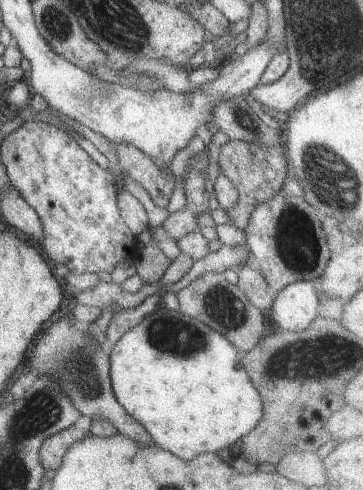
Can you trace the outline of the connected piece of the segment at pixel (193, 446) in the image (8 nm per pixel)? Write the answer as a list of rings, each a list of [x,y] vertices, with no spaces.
[[[162,305],[153,310],[148,316],[145,316],[137,327],[132,327],[125,332],[115,345],[109,346],[110,380],[113,393],[117,401],[132,415],[145,429],[150,433],[150,437],[159,448],[167,450],[173,455],[184,459],[185,461],[193,459],[201,454],[217,453],[221,449],[227,449],[234,443],[237,443],[241,437],[245,437],[249,431],[255,429],[255,426],[263,417],[263,401],[258,389],[253,385],[249,374],[241,365],[241,355],[238,349],[225,337],[220,331],[205,325],[198,319],[183,315],[177,310],[168,310]]]

